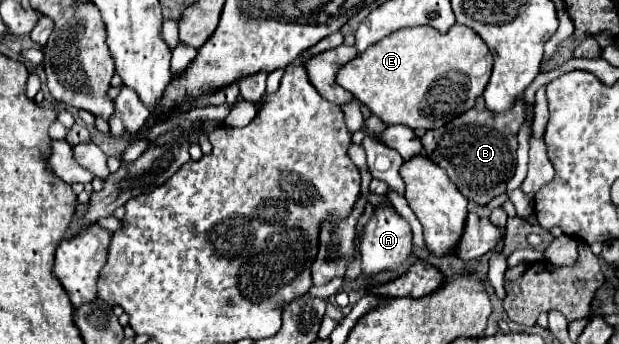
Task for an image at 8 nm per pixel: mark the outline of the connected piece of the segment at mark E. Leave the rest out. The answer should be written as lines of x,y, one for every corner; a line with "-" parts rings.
454,25
448,33
438,33
432,27
412,27
400,29
392,35
384,37
380,43
374,43
364,53
358,53
356,59
342,65
336,73
336,83
350,91
362,105
366,105
372,115
376,115
382,123
392,125
400,123
410,129
438,129
452,121
454,117
466,113
474,107
476,97
480,97
486,89
492,71
492,53
486,43
464,25

